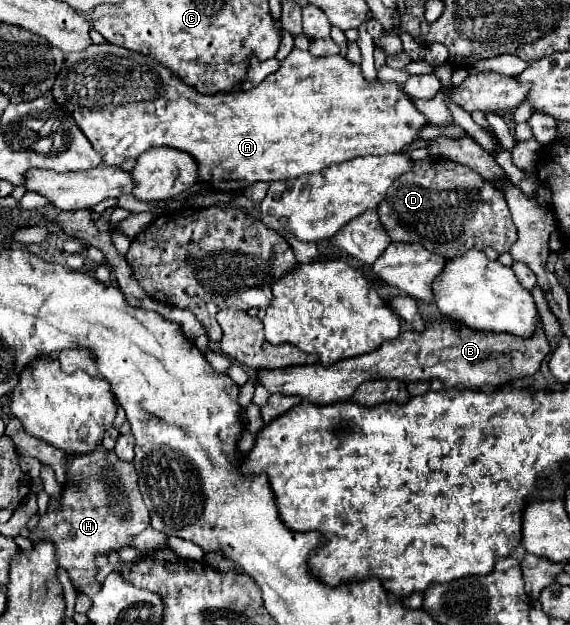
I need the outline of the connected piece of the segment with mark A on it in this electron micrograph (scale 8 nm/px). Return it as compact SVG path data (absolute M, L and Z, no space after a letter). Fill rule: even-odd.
M111 43L105 45L91 45L87 51L83 51L83 55L69 55L65 59L65 67L63 71L57 75L57 81L53 85L53 95L55 101L69 111L75 121L79 123L79 127L83 129L83 133L87 135L87 139L91 141L93 149L101 155L105 165L121 165L125 159L137 159L143 151L155 147L155 145L167 145L167 147L175 147L179 151L187 151L189 155L193 155L193 159L199 165L199 181L211 183L213 181L213 189L215 191L241 191L257 181L275 181L275 179L295 179L299 175L311 175L311 173L319 173L321 169L329 167L331 163L343 163L347 159L359 157L359 155L385 155L385 153L399 153L405 151L413 141L419 139L419 131L423 127L429 125L427 117L415 107L415 101L403 91L403 85L397 81L367 81L361 73L361 65L351 63L347 57L343 55L331 55L331 57L313 57L309 51L301 51L301 49L293 49L281 63L281 67L269 75L267 79L263 79L257 87L249 89L249 91L229 91L229 93L219 93L219 95L203 95L197 93L195 89L187 87L185 83L179 83L179 77L173 75L171 71L165 71L165 67L159 67L159 63L155 63L155 59L151 59L149 55L139 55L135 51L127 51L123 47L115 47Z

